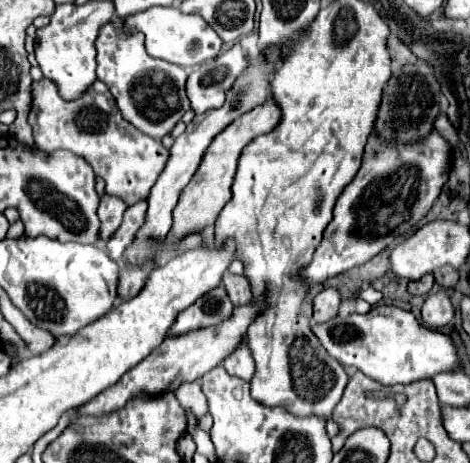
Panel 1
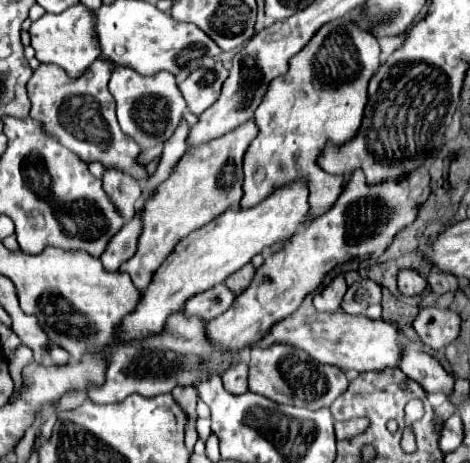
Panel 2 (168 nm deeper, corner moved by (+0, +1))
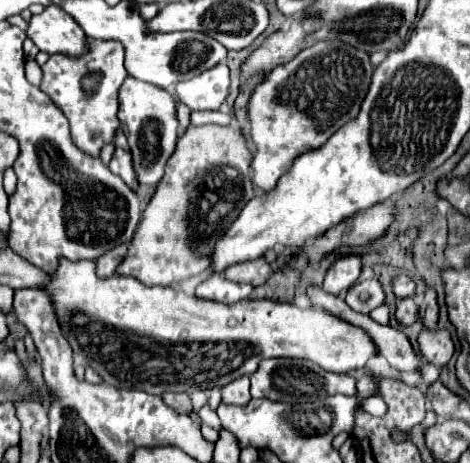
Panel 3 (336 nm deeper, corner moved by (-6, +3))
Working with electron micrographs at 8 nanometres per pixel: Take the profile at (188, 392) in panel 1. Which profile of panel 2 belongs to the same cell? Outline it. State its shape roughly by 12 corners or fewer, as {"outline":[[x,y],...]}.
{"outline":[[173,388],[173,398],[183,412],[197,420],[197,388]]}

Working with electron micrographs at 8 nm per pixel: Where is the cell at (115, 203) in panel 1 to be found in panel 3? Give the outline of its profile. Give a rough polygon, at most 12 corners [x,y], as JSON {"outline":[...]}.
{"outline":[[115,148],[109,168],[129,188],[137,188],[131,156]]}

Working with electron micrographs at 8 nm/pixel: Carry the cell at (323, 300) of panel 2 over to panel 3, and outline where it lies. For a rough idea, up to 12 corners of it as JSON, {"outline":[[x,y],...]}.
{"outline":[[339,256],[327,270],[323,290],[341,294],[357,282],[361,256]]}

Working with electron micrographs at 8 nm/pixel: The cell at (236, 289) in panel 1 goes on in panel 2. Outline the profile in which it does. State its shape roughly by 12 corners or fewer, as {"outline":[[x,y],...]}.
{"outline":[[251,264],[225,280],[233,294],[249,286],[255,268]]}

